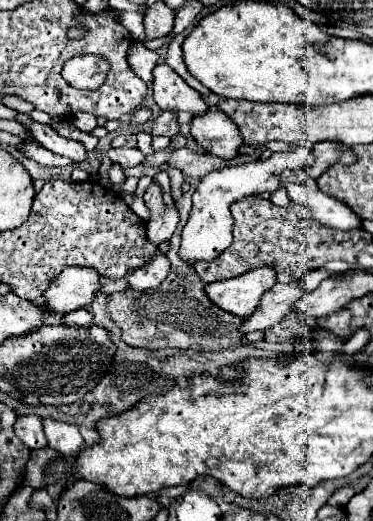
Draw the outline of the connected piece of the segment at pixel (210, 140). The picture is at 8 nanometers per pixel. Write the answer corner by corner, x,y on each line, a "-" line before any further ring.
209,109
207,115
191,121
191,137
209,155
221,159
233,159
243,145
239,129
225,113

